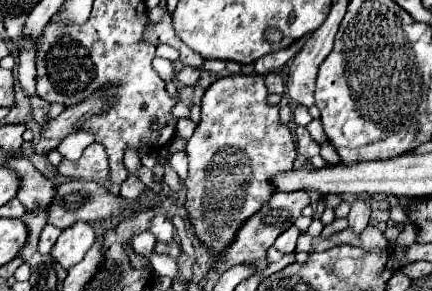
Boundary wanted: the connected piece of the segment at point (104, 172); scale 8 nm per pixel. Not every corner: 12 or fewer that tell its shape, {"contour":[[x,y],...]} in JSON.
{"contour":[[93,143],[77,161],[57,167],[65,177],[105,183],[107,153]]}

